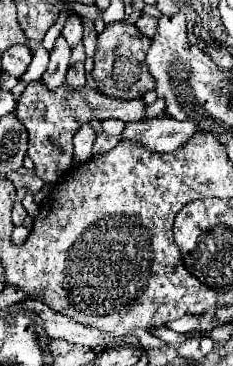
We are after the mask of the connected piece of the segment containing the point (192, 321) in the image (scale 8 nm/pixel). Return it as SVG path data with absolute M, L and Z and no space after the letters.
M185 315L185 317L181 317L181 319L173 321L173 323L167 323L167 327L177 331L177 333L189 333L199 325L199 319L201 319L199 315Z

